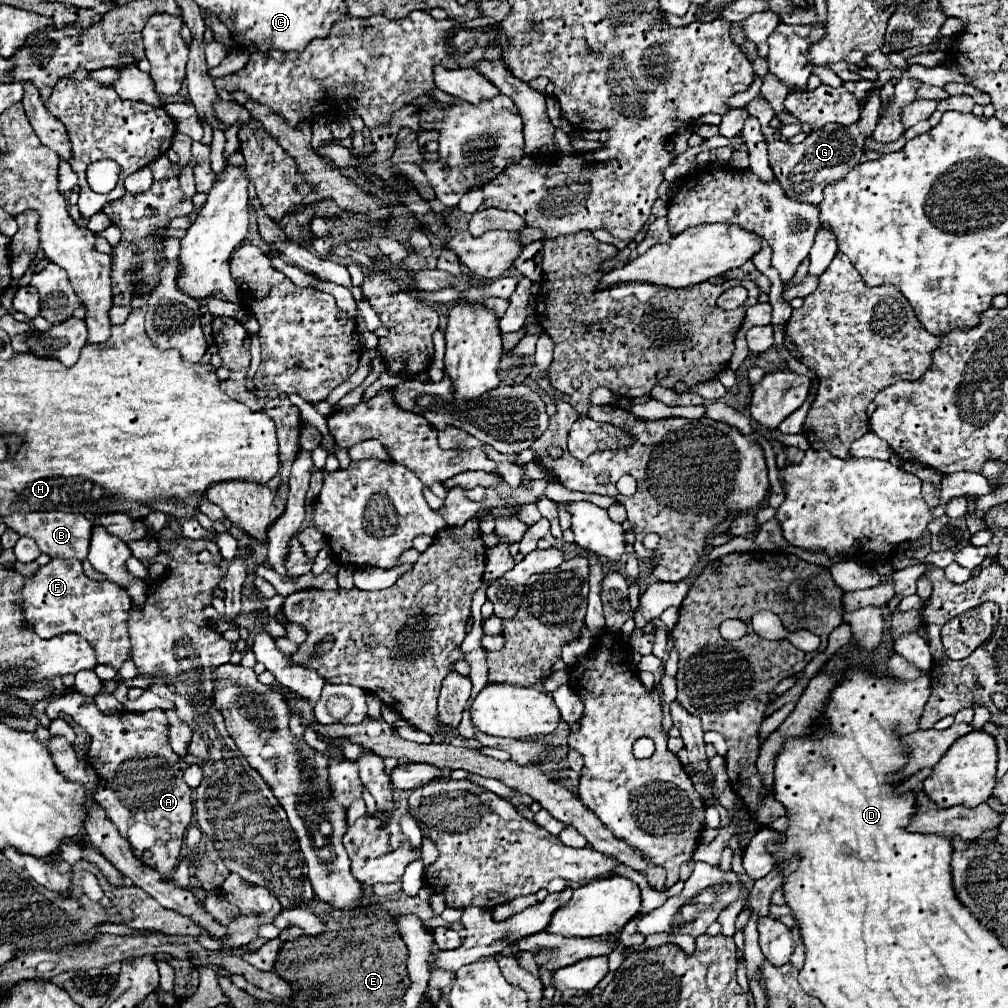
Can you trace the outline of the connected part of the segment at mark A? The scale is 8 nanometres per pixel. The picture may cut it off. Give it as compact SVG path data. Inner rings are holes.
M69 692L47 706L51 718L57 716L57 704L59 714L71 716L91 736L89 764L101 778L95 800L105 808L119 834L127 836L135 858L155 868L163 878L169 878L179 862L183 836L193 816L193 790L181 778L187 764L169 746L165 712L103 714L97 710L93 698Z

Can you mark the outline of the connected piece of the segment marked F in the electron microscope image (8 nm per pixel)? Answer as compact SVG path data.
M51 560L31 576L25 576L21 588L23 614L27 626L41 638L51 638L63 632L75 632L83 636L95 650L97 662L113 666L115 670L129 658L129 612L131 598L115 582L95 582L83 574L77 560Z

